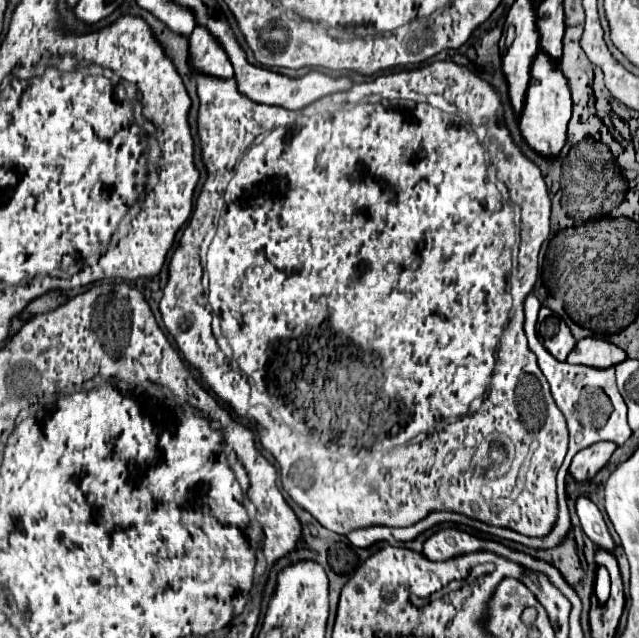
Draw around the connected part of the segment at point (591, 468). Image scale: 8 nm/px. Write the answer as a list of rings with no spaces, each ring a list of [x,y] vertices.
[[[593,443],[587,449],[581,449],[569,467],[569,473],[577,479],[577,481],[587,481],[591,479],[601,467],[607,465],[609,457],[613,455],[613,451],[617,449],[617,445],[613,443]]]

